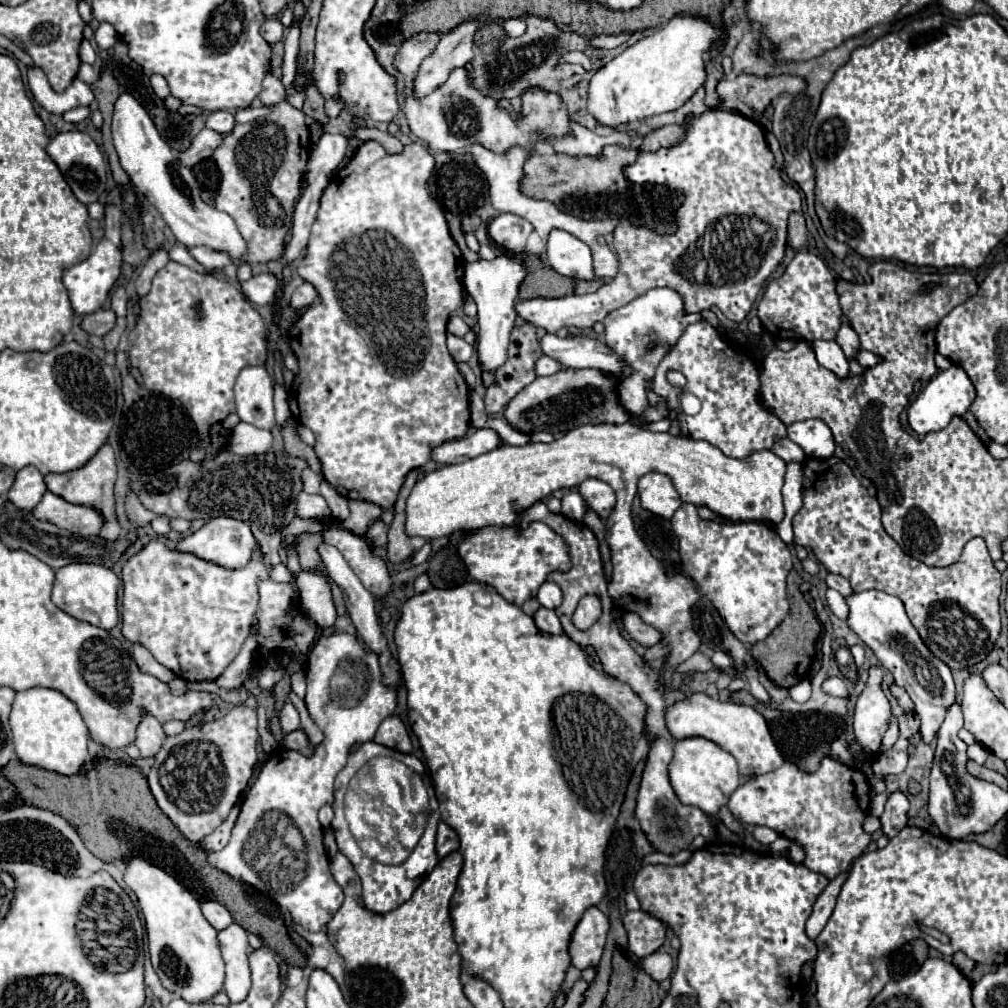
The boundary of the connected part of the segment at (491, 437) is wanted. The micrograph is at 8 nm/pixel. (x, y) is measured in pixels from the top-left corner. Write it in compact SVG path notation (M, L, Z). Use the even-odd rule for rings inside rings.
M477 429L475 433L471 433L463 439L447 441L447 443L433 447L431 461L441 463L441 465L463 463L467 459L493 451L497 445L499 445L499 435L493 429Z

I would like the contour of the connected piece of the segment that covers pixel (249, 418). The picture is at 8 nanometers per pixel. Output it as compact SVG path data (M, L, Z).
M263 365L245 367L235 381L235 403L241 421L259 429L273 429L273 379Z

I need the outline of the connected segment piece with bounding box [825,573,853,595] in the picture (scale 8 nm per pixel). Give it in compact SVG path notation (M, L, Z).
M829 573L827 575L827 587L833 587L833 589L837 589L841 595L851 595L851 585L849 585L849 581L845 579L845 577L841 577L841 575L833 575L833 573Z

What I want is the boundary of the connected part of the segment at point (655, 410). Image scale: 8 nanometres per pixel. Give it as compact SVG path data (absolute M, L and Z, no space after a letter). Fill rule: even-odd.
M653 379L647 383L647 399L649 399L649 407L641 415L633 415L635 419L641 419L643 423L653 423L653 421L669 417L669 405L667 405L667 401L661 399L653 391Z

